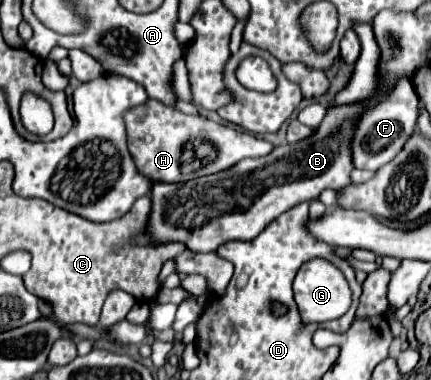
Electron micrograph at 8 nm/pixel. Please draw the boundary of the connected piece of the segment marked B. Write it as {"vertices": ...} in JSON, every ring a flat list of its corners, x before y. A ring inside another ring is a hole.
{"vertices":[[377,98,367,104,355,106,329,106,325,120,309,140,297,144,281,144,269,156,255,160,241,160,225,172,189,180,183,184,157,182,151,186,151,214,147,230,143,230,135,244,169,244,181,242,187,250,197,254,215,252,229,240,253,240,257,238,281,212,293,208,303,200,315,200,323,188,343,188,351,184,351,134,353,122,361,114,363,106,375,104]]}

